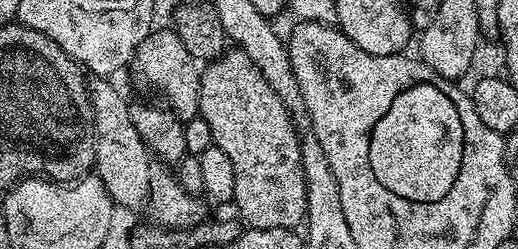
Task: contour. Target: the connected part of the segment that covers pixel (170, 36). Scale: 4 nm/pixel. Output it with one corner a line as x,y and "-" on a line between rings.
172,28
159,29
150,32
149,37
139,43
131,62
131,70
139,84
150,85
155,92
162,93
165,96
164,104
184,123
198,116
202,70
198,62
193,60
191,51
183,47
183,39
179,39
177,32

